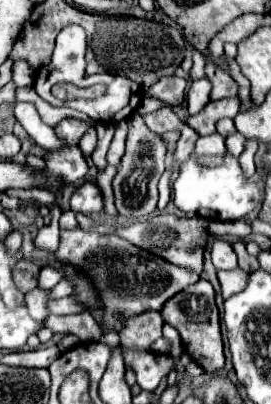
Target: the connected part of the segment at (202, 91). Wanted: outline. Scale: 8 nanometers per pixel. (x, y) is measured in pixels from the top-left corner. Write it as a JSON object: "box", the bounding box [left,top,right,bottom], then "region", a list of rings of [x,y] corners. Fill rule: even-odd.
{"box":[187,79,211,115],"region":[[[199,79],[195,83],[191,83],[191,89],[187,93],[187,99],[189,99],[189,113],[195,115],[199,113],[211,99],[209,99],[209,89],[211,85],[207,83],[207,79]]]}

